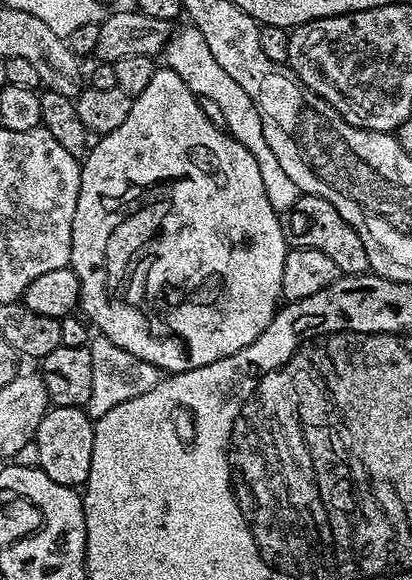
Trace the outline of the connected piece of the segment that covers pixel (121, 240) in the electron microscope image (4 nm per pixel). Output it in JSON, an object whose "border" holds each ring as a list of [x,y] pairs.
{"border":[[[165,66],[155,67],[148,86],[144,86],[144,90],[133,97],[132,110],[128,110],[128,118],[124,118],[124,123],[97,142],[99,144],[95,148],[93,145],[81,161],[80,194],[76,198],[76,218],[72,218],[69,267],[73,268],[80,284],[80,308],[85,319],[95,329],[98,327],[97,331],[107,336],[121,350],[134,354],[144,362],[150,362],[166,374],[208,366],[256,342],[256,338],[264,334],[280,307],[280,274],[284,272],[284,258],[288,251],[280,214],[272,202],[268,202],[268,193],[264,191],[256,158],[252,158],[252,154],[248,154],[248,150],[244,150],[244,146],[240,146],[240,142],[236,142],[229,132],[209,120],[198,105],[198,97],[192,94],[192,90],[188,90],[188,86],[184,86],[180,74]]]}

